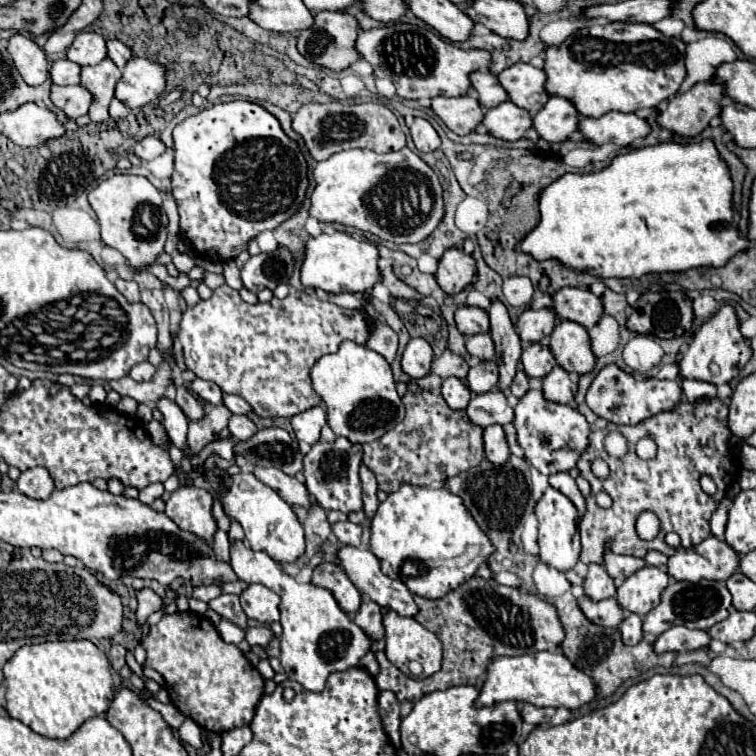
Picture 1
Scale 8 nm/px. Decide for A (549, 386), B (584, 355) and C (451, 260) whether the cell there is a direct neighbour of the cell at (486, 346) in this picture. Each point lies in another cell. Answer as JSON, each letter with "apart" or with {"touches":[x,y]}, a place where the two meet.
{"A":"apart","B":"apart","C":"apart"}

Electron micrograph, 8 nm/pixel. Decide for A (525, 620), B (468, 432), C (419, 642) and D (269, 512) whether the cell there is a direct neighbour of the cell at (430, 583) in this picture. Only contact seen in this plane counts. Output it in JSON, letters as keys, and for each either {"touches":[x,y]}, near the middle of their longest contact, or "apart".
{"A":{"touches":[445,593]},"B":{"touches":[415,485]},"C":"apart","D":"apart"}

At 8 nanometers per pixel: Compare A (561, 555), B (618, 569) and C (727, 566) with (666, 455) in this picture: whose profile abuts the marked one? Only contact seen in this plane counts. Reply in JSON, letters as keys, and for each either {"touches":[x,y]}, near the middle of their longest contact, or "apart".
{"A":{"touches":[579,537]},"B":{"touches":[625,554]},"C":{"touches":[696,544]}}

